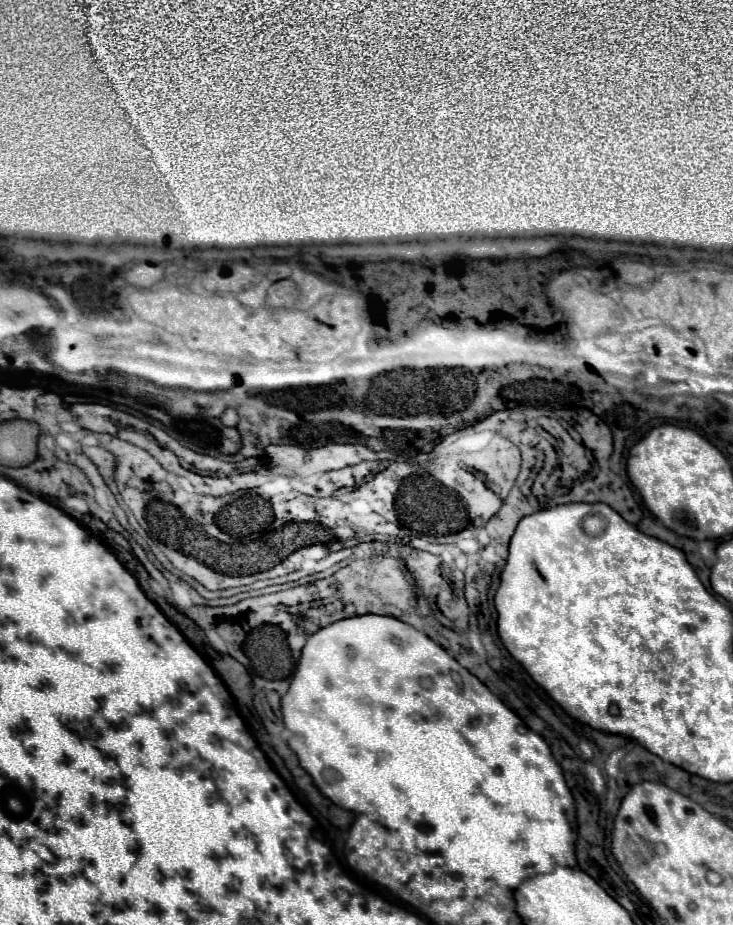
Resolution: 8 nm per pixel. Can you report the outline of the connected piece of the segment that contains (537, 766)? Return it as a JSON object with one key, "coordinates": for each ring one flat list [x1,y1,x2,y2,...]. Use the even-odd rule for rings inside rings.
{"coordinates":[[353,616,339,622,333,622,319,632,311,634,293,676,293,682,287,694,281,698,283,706,283,722,291,730,293,738,289,738,291,750,297,754,299,764,311,774,313,782,319,790,337,806,351,810,355,814,367,814,367,806,373,810,373,816,393,834,399,834,403,840,425,838,425,850,433,854,441,854,443,858,461,860,461,862,479,862,491,876,491,880,499,886,515,890,523,880,529,880,543,872,553,872,555,866,577,866,575,860,575,838,577,838,577,820,575,820,575,804,573,796,565,784,563,772,555,762,547,742,535,734,531,728,523,724,523,720,511,712,485,684,481,684,473,674,469,674,463,666,455,662,441,646,437,646,423,632,413,626,389,618,389,616],[393,790,403,790,401,796,393,794]]}

